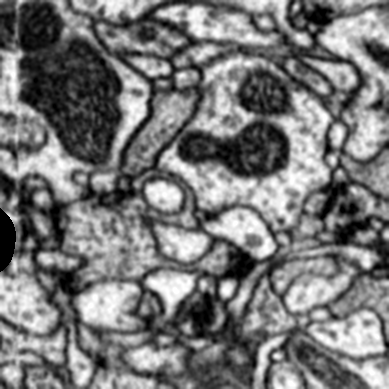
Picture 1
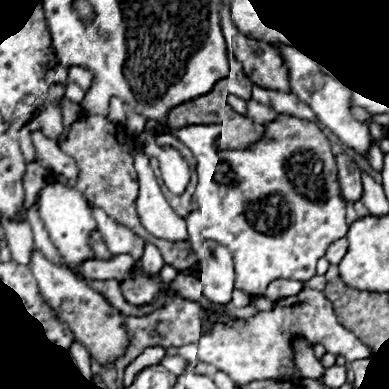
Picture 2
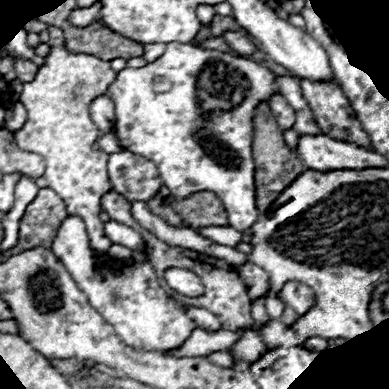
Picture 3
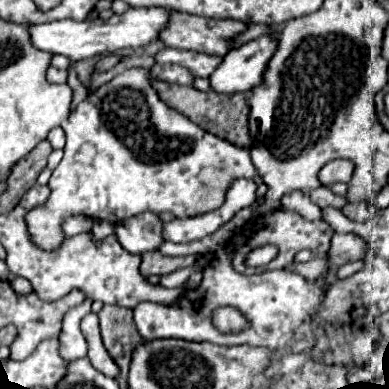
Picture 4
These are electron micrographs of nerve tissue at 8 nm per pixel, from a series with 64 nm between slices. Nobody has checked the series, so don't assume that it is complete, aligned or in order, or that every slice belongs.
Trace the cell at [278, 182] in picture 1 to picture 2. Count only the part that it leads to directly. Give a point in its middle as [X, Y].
[275, 207]

